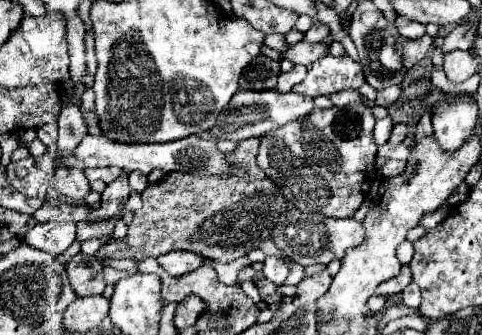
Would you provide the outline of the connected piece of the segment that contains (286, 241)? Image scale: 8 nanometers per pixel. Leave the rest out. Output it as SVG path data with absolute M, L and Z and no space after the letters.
M289 207L281 217L277 217L277 225L273 231L271 241L279 247L279 251L289 257L295 263L301 263L303 267L307 265L327 265L333 259L343 259L345 251L351 247L361 245L365 239L365 229L359 221L355 219L329 219L321 217L321 213L301 213L299 209Z

